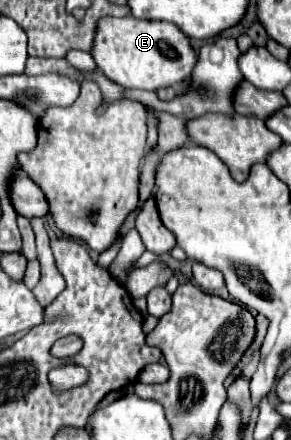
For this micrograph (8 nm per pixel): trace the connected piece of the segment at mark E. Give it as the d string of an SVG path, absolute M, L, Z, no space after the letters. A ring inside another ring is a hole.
M132 16L100 18L100 22L96 22L96 34L90 54L96 62L96 68L112 82L124 88L152 92L164 86L176 86L184 82L184 78L192 74L198 58L180 28L172 26L170 22L140 20Z

